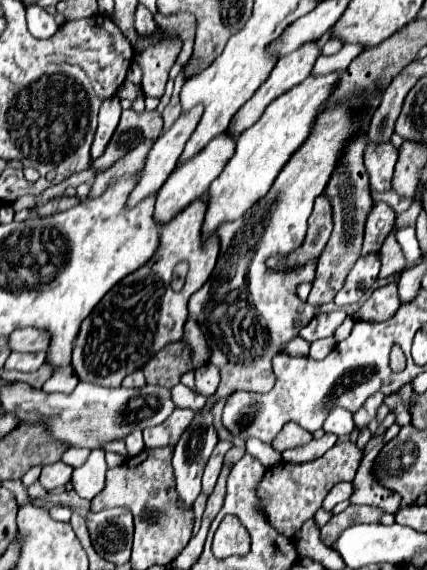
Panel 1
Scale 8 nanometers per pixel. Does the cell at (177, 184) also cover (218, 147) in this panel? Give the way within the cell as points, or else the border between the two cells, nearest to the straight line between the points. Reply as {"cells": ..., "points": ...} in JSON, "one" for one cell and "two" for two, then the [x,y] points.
{"cells":"one","points":[[197,166]]}

